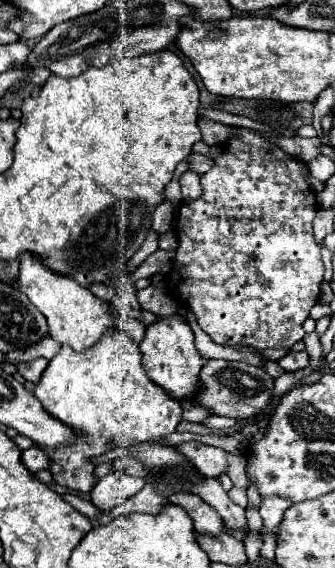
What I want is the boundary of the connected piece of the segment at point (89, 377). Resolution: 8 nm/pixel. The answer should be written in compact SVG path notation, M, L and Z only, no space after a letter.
M122 331L106 333L90 351L84 353L78 353L72 347L62 347L58 355L50 359L46 371L42 373L42 379L34 389L34 397L42 403L46 413L50 413L54 419L74 429L76 441L70 447L70 455L68 455L68 445L62 445L60 449L48 449L42 445L36 447L40 447L48 455L50 461L48 471L52 473L52 481L78 493L90 493L92 487L96 485L94 477L96 463L92 461L94 457L100 457L102 453L116 447L132 447L138 443L146 443L152 437L170 435L176 431L176 425L182 421L180 403L170 399L162 389L158 389L156 383L152 383L146 377L146 373L142 371L142 353L138 345L132 343L132 339Z

